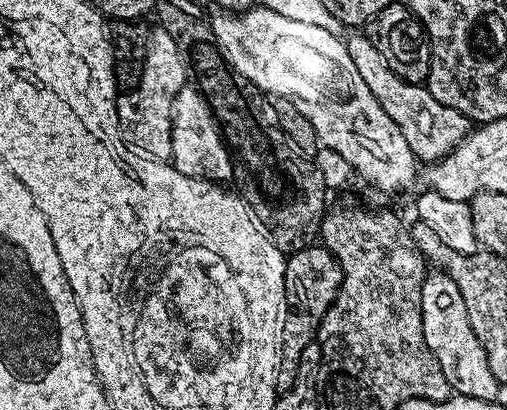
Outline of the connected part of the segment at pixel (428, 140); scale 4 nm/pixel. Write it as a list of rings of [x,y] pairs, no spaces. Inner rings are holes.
[[[366,34],[346,37],[345,43],[349,50],[349,58],[353,58],[353,66],[357,66],[357,74],[373,90],[373,98],[381,102],[381,110],[397,122],[397,130],[401,130],[401,135],[405,137],[405,142],[409,142],[409,150],[413,150],[416,161],[434,162],[443,159],[444,156],[456,148],[460,142],[472,131],[472,121],[466,116],[462,116],[457,110],[437,102],[433,94],[423,84],[410,84],[408,80],[403,80],[381,58],[381,53],[377,46]]]

